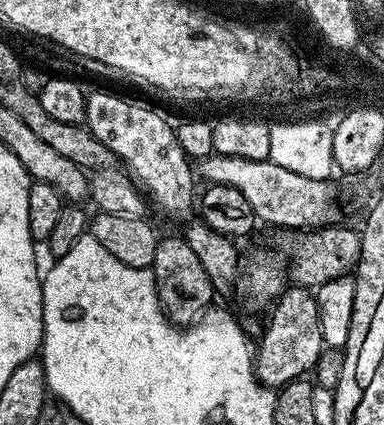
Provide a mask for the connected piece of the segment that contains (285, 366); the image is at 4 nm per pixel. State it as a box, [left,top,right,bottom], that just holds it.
[255,285,325,388]

